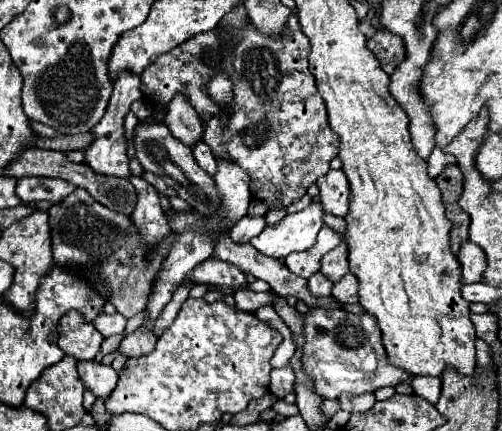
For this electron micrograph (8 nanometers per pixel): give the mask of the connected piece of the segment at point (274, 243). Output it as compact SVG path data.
M312 202L308 208L296 214L288 214L276 226L266 226L260 236L256 236L250 244L262 252L264 256L282 260L292 252L308 250L318 230L324 226L322 222L324 208L320 202Z

